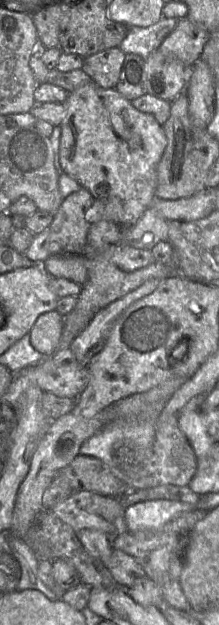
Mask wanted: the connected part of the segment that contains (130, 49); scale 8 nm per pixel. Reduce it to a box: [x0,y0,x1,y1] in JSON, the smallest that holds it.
[119,17,183,59]

